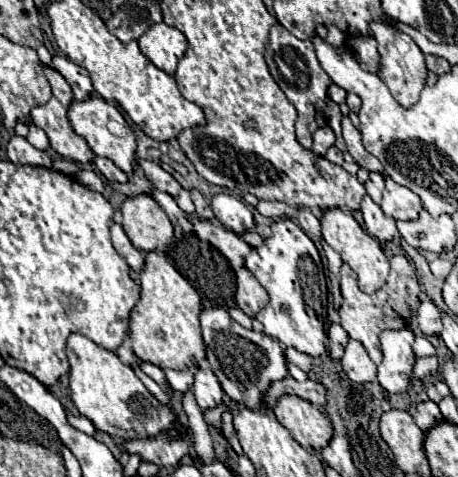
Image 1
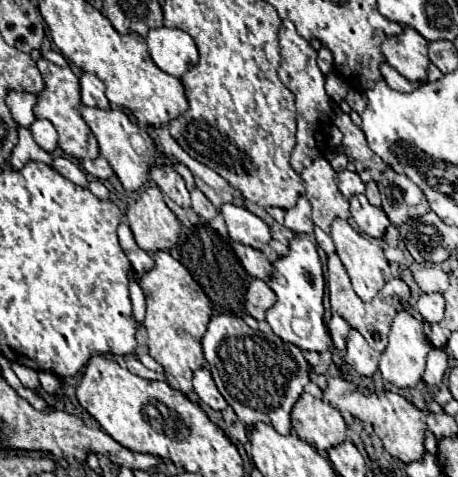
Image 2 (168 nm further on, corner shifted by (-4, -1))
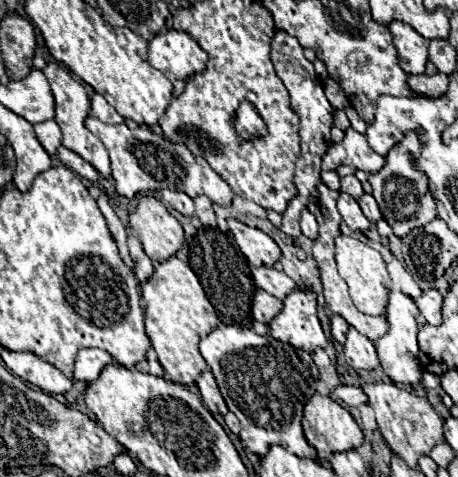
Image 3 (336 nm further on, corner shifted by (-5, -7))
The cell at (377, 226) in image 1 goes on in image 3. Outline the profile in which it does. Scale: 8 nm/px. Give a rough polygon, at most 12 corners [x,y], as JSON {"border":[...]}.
{"border":[[340,192],[336,208],[352,232],[368,230],[372,224],[358,202]]}

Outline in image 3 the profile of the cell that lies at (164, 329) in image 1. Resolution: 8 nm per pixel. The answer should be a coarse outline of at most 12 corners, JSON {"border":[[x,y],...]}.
{"border":[[172,256],[142,284],[146,334],[168,378],[208,368],[220,324],[200,280]]}

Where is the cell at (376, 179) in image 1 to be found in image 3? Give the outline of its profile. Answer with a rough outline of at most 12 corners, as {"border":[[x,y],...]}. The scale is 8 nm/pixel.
{"border":[[372,194],[358,200],[364,216],[372,224],[382,218]]}

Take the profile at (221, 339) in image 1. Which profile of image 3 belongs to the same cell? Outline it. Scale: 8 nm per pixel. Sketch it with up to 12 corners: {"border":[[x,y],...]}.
{"border":[[238,324],[200,340],[246,452],[320,460],[308,352]]}

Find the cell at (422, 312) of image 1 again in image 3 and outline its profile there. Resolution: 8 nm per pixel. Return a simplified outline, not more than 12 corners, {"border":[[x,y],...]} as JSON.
{"border":[[432,288],[416,298],[428,324],[442,322],[442,294]]}

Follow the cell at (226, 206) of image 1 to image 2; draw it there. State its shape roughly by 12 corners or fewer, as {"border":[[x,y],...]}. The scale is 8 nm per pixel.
{"border":[[223,204],[229,236],[263,250],[269,226],[247,208]]}

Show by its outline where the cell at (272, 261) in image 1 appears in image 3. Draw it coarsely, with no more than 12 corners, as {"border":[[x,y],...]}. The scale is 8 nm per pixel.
{"border":[[294,290],[268,324],[270,336],[314,352],[328,344],[316,296]]}

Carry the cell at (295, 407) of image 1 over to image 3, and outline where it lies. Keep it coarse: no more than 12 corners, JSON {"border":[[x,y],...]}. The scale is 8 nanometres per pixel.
{"border":[[330,396],[304,408],[304,434],[318,452],[364,442],[352,414]]}

